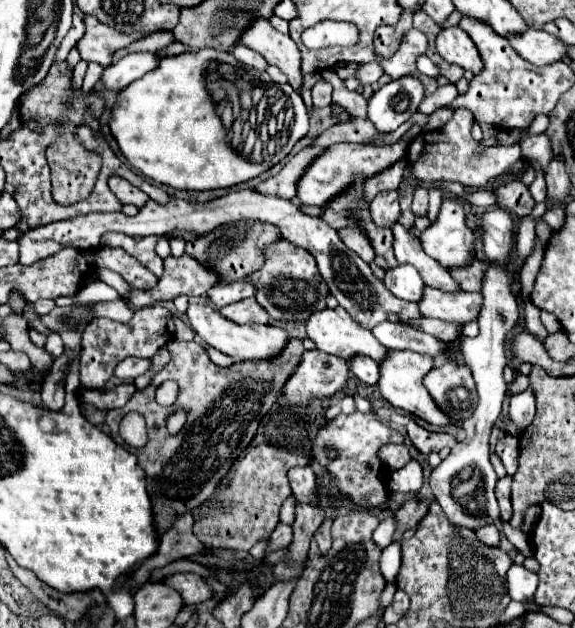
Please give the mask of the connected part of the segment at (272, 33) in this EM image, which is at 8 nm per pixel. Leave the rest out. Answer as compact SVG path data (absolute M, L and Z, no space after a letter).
M259 17L241 33L239 43L261 53L269 65L279 67L295 91L301 89L301 53L289 35L279 33L267 19Z

